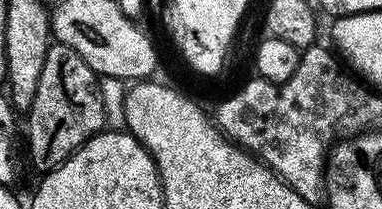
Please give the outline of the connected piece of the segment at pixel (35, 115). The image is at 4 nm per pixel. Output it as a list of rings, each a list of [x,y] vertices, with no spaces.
[[[52,44],[47,53],[45,68],[41,68],[41,80],[37,80],[37,92],[33,96],[33,104],[26,111],[27,118],[27,150],[31,153],[31,162],[39,172],[56,170],[69,156],[73,156],[95,134],[104,129],[106,114],[102,106],[102,96],[99,91],[99,79],[73,52],[73,48]]]

